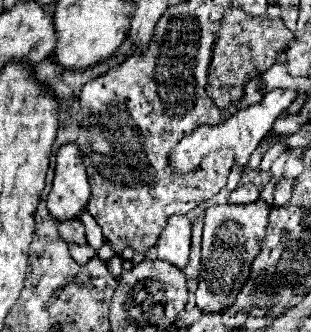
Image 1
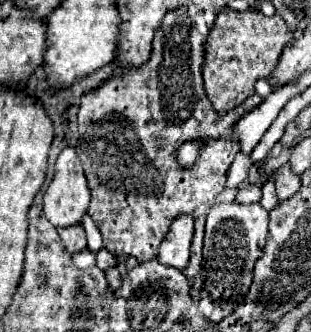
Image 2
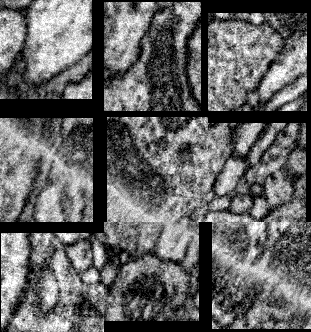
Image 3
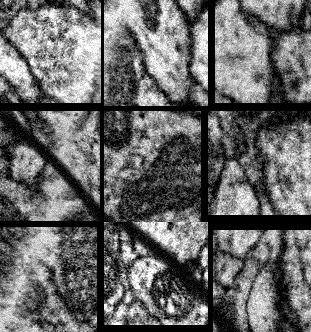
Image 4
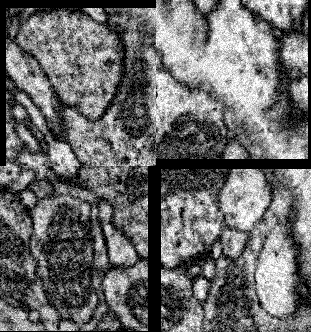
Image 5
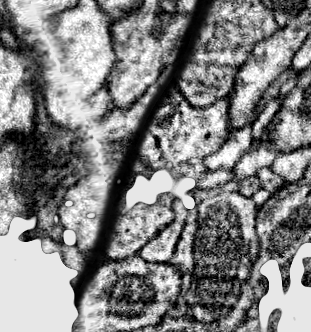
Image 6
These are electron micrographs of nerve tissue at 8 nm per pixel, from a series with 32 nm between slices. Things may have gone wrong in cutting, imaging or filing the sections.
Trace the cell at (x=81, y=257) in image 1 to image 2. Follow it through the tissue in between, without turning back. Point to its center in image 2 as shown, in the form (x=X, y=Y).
(x=86, y=259)

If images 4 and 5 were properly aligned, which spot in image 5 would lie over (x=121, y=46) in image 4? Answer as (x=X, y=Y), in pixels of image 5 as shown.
(x=138, y=36)

